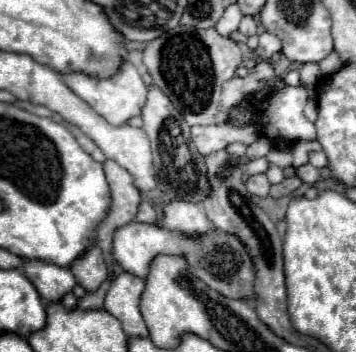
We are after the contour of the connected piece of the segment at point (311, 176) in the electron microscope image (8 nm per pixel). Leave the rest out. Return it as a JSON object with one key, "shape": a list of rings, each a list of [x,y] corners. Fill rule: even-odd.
{"shape":[[[311,164],[297,166],[297,168],[295,168],[295,174],[297,174],[303,182],[307,182],[307,184],[315,184],[315,182],[319,180],[319,170],[317,170],[315,166],[311,166]]]}

